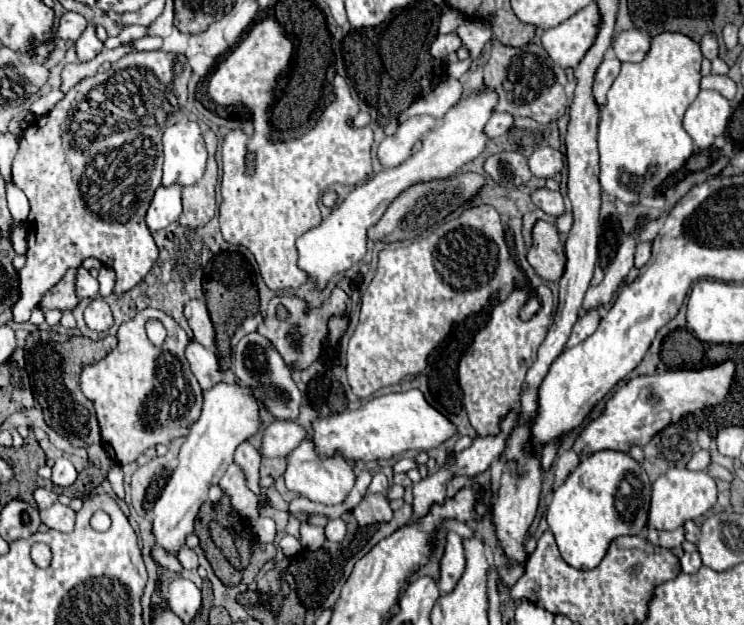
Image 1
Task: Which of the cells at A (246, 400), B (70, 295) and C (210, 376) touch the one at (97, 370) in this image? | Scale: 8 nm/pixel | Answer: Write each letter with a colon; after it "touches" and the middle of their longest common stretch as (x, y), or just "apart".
A: touches (199, 415)
B: apart
C: touches (190, 367)

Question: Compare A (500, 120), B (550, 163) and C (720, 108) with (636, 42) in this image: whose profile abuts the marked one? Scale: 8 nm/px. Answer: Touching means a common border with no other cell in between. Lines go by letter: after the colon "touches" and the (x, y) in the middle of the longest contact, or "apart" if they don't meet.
A: apart
B: apart
C: apart

